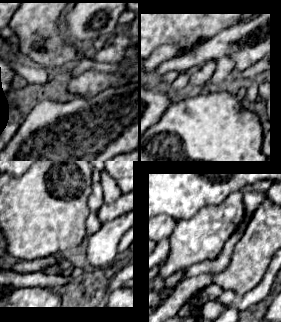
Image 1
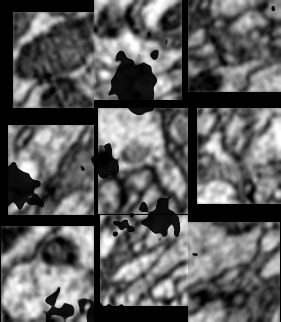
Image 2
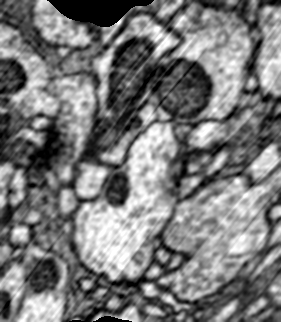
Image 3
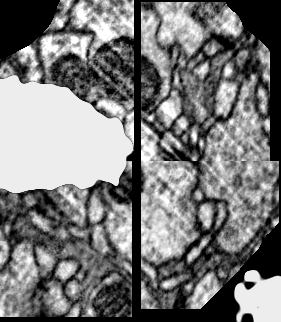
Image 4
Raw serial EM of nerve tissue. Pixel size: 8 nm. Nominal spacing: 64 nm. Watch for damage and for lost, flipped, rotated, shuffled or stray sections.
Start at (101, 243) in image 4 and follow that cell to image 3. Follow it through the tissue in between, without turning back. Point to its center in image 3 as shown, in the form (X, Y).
(68, 203)

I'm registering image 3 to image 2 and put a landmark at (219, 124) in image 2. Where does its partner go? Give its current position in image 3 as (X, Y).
(16, 254)

